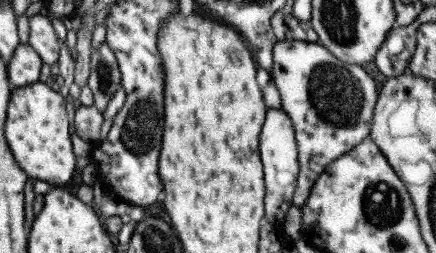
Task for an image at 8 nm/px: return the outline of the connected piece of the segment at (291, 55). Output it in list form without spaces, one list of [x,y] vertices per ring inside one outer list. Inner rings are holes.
[[[277,40],[271,49],[271,75],[274,87],[278,90],[281,110],[290,118],[299,166],[295,191],[291,197],[294,207],[300,209],[308,197],[314,181],[322,173],[322,169],[356,147],[362,139],[369,135],[372,112],[377,98],[376,85],[362,65],[350,65],[336,59],[322,44],[298,40]]]

